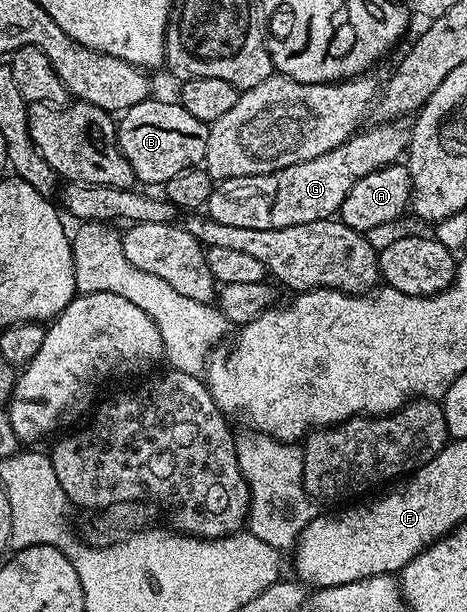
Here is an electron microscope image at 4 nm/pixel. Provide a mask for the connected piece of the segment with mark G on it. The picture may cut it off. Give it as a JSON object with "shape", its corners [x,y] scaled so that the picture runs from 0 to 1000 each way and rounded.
{"shape":[[[805,209],[792,216],[769,214],[745,224],[739,235],[726,235],[715,245],[690,252],[670,261],[649,261],[630,271],[597,275],[559,288],[503,288],[473,294],[456,306],[441,335],[441,346],[452,358],[484,363],[484,369],[510,369],[535,376],[587,376],[612,369],[638,369],[675,359],[698,359],[717,355],[732,337],[732,324],[749,317],[749,304],[784,284],[803,281],[846,266],[869,248],[869,222],[848,212]]]}

